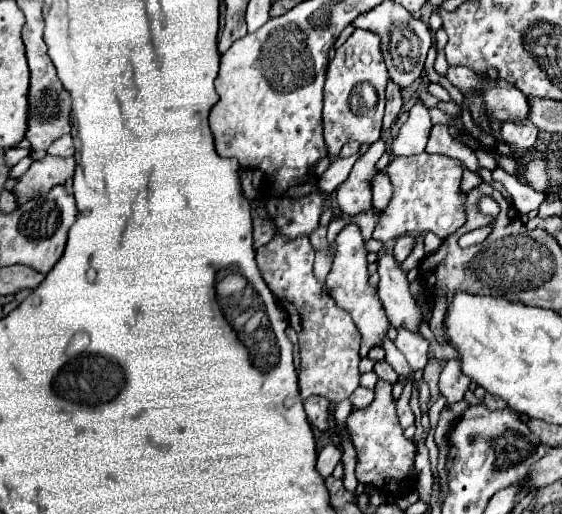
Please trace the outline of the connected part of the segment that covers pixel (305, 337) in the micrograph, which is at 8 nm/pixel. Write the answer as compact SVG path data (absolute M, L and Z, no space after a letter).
M276 234L268 244L260 246L256 250L256 262L258 268L262 272L264 282L270 286L270 290L274 292L274 296L278 298L278 302L282 304L282 308L288 312L288 320L290 326L296 330L298 334L298 344L300 344L300 398L306 400L308 396L324 396L330 402L340 402L350 398L350 394L360 386L360 372L358 372L358 364L360 364L360 334L358 328L354 324L354 320L350 318L350 314L346 310L342 310L340 306L336 306L336 302L332 300L330 290L326 288L326 284L318 282L314 272L312 272L312 264L314 264L314 248L308 240L308 236L298 236L298 238L286 238Z

